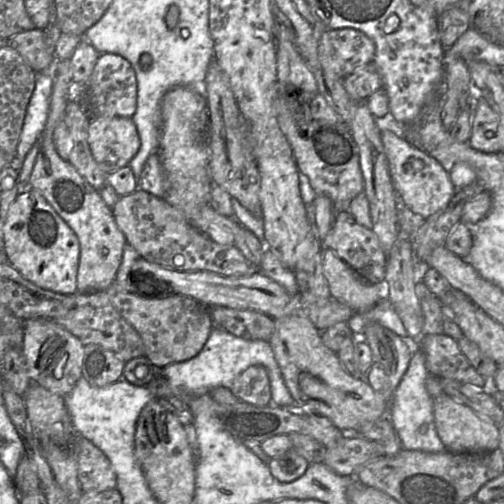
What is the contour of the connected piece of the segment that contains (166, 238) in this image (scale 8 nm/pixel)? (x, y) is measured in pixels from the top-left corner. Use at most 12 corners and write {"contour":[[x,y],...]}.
{"contour":[[137,189],[112,207],[126,241],[177,271],[247,276],[235,245]]}

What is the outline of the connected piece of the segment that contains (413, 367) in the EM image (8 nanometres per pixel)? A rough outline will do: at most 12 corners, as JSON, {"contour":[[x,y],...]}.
{"contour":[[422,351],[413,353],[387,416],[403,449],[441,453]]}

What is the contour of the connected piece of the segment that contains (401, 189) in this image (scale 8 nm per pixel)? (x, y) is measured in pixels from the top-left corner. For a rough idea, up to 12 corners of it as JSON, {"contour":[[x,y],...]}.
{"contour":[[392,130],[380,134],[393,186],[424,219],[457,192],[450,173]]}

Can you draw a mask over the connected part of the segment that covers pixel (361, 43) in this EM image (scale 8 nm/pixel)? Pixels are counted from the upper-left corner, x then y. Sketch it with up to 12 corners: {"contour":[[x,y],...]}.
{"contour":[[359,30],[320,32],[318,59],[346,77],[372,62],[373,40]]}

